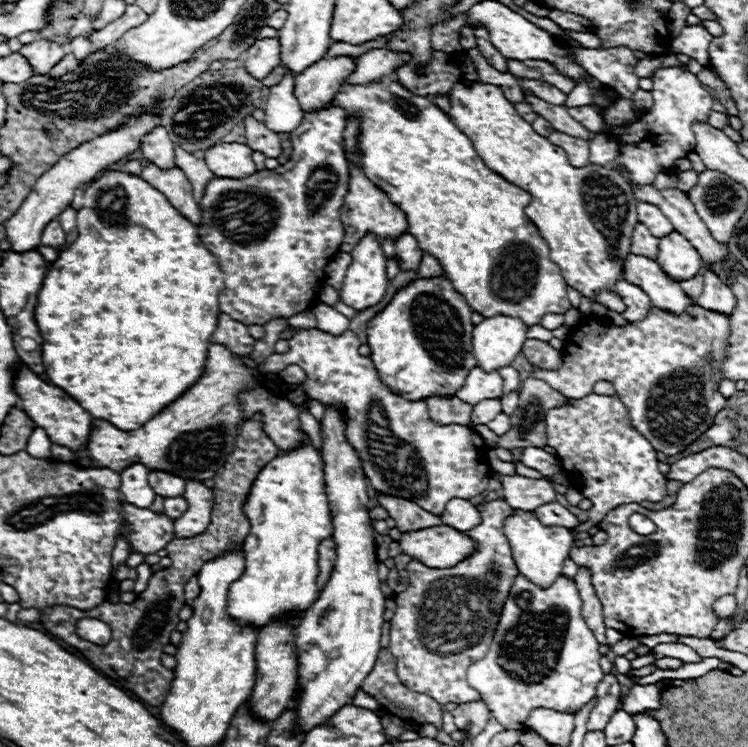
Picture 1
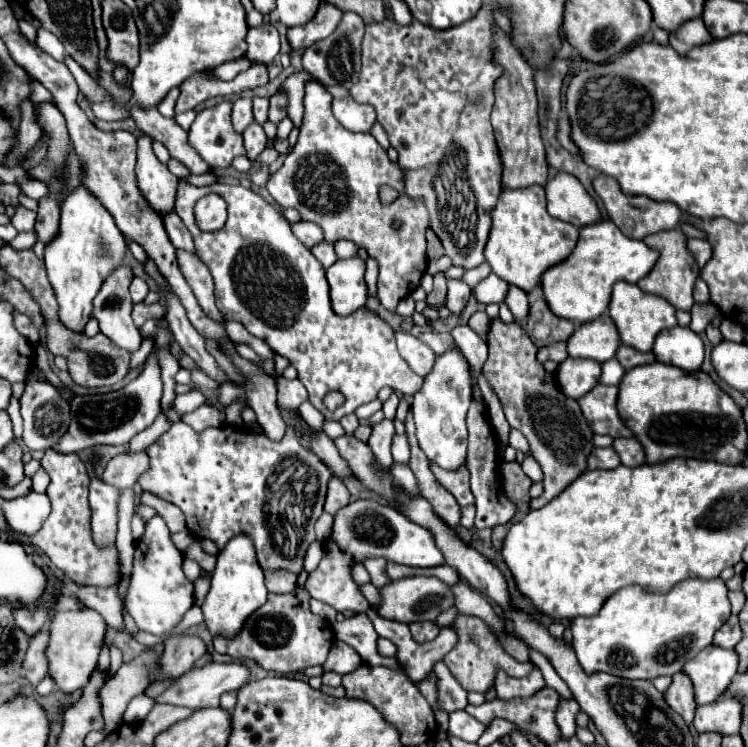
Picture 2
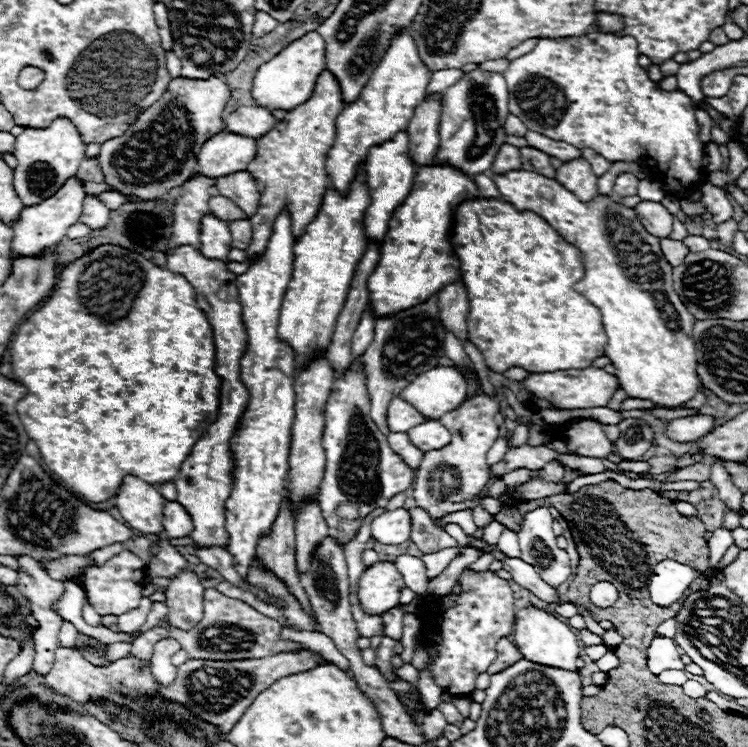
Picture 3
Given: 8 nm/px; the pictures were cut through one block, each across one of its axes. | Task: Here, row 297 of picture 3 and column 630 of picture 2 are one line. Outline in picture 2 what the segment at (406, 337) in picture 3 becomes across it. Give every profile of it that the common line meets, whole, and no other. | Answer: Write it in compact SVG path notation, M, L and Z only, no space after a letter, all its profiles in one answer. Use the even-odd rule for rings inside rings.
M598 384L586 396L578 400L582 414L590 420L590 428L594 434L608 434L612 438L632 436L632 432L622 424L618 410L616 410L616 386L602 386Z

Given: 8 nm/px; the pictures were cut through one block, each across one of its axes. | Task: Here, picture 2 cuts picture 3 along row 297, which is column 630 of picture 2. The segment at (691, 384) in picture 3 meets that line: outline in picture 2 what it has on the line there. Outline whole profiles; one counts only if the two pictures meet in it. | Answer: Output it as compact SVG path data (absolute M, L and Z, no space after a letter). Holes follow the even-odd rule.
M722 578L682 580L666 594L646 592L638 584L620 588L596 616L574 618L572 646L578 662L588 674L608 672L630 680L672 676L712 642L714 632L730 616L726 594L728 588Z

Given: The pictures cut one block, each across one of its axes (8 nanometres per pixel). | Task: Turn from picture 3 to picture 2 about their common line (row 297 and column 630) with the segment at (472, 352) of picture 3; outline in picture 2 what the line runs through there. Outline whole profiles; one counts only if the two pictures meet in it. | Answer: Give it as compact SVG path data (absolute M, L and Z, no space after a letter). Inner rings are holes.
M616 438L612 446L624 466L634 468L634 466L644 464L644 450L636 438Z

